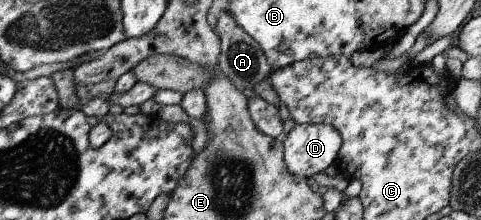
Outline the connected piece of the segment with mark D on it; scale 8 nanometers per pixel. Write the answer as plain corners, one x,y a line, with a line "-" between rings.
296,124
282,142
284,167
288,173
307,180
334,163
340,146
340,134
332,126

